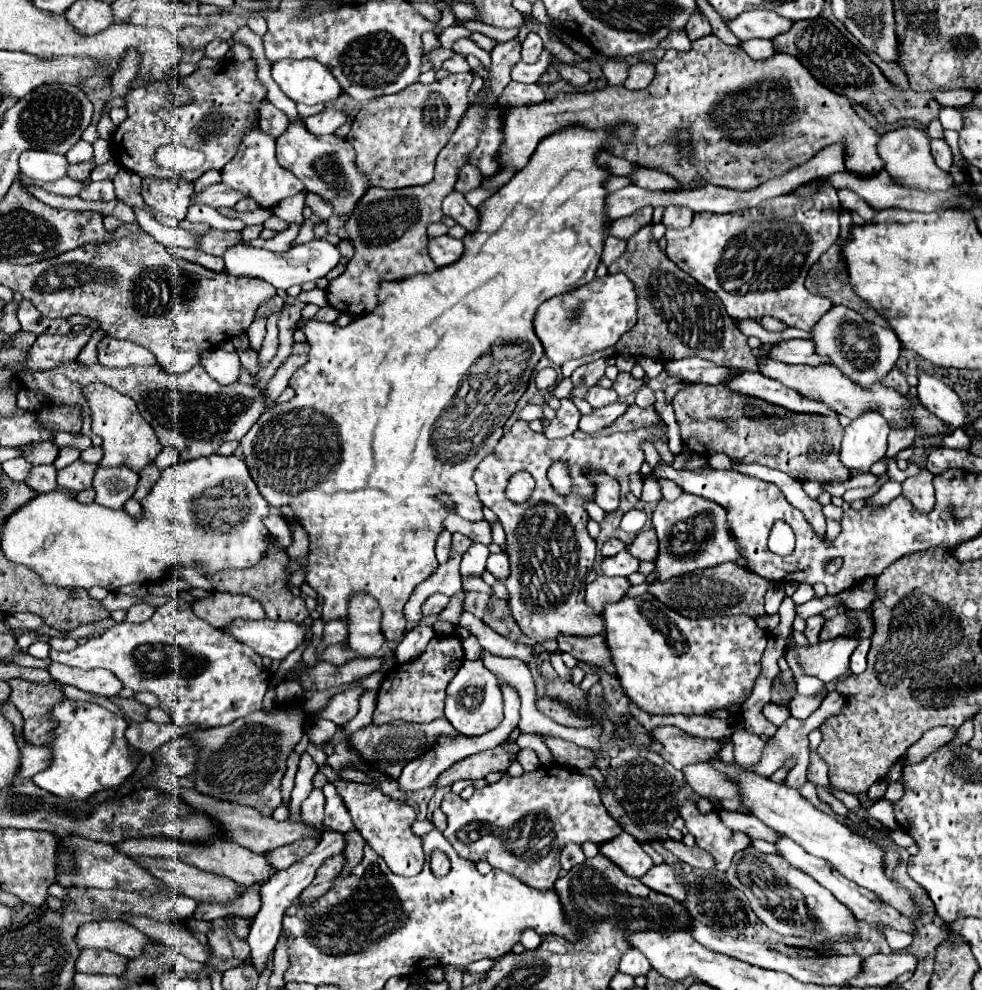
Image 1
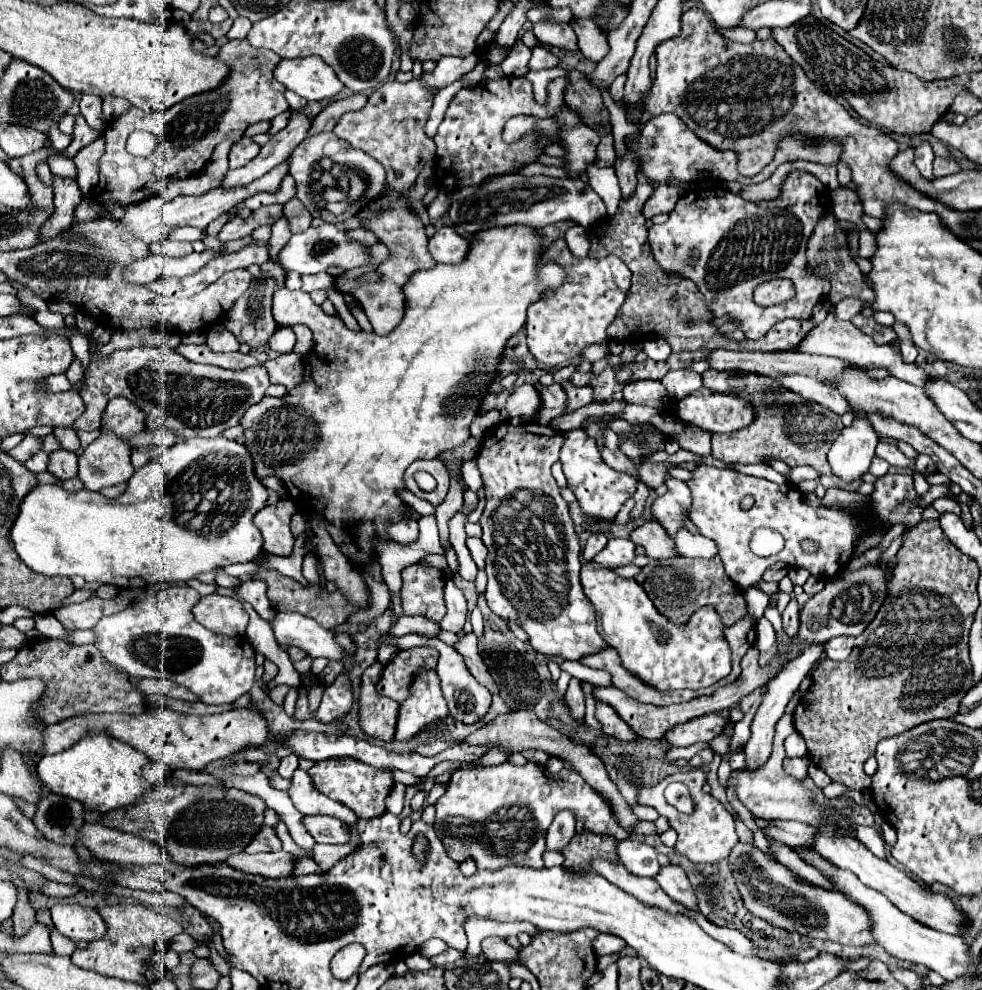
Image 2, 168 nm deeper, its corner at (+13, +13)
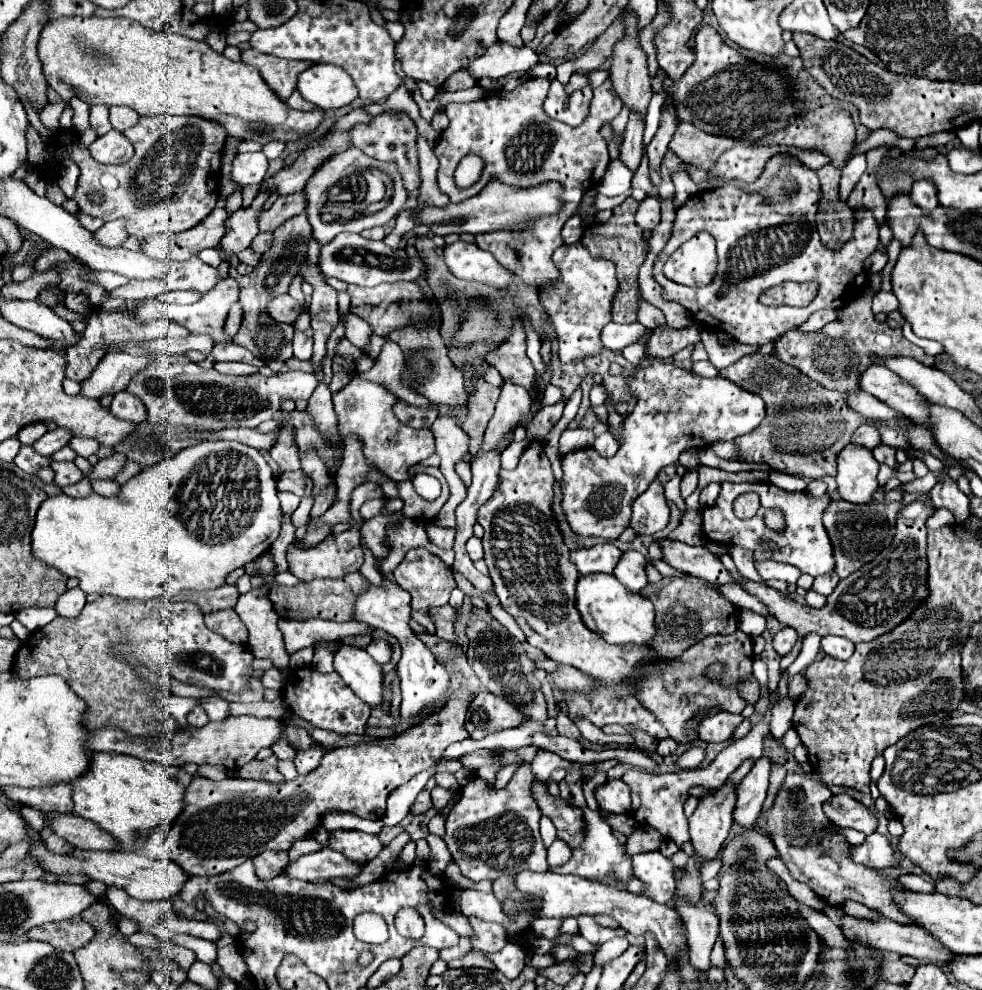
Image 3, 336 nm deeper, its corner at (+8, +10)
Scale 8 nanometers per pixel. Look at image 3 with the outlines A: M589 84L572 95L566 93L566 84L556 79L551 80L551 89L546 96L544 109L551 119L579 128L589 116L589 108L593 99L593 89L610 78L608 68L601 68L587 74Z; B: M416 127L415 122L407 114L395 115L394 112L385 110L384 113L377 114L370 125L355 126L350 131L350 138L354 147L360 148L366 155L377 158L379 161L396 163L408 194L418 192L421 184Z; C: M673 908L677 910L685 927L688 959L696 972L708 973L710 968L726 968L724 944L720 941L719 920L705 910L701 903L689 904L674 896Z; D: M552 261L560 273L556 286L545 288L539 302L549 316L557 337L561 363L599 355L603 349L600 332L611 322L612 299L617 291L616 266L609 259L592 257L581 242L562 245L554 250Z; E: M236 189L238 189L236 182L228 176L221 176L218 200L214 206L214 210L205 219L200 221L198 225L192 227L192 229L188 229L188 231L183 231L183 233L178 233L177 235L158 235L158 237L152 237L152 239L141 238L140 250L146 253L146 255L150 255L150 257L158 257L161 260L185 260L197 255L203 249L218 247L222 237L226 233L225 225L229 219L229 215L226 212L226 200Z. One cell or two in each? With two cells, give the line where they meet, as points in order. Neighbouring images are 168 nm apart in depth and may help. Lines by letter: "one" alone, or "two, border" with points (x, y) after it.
A: one
B: one
C: two, border (718, 934), (709, 952), (709, 964), (711, 966)
D: one
E: one

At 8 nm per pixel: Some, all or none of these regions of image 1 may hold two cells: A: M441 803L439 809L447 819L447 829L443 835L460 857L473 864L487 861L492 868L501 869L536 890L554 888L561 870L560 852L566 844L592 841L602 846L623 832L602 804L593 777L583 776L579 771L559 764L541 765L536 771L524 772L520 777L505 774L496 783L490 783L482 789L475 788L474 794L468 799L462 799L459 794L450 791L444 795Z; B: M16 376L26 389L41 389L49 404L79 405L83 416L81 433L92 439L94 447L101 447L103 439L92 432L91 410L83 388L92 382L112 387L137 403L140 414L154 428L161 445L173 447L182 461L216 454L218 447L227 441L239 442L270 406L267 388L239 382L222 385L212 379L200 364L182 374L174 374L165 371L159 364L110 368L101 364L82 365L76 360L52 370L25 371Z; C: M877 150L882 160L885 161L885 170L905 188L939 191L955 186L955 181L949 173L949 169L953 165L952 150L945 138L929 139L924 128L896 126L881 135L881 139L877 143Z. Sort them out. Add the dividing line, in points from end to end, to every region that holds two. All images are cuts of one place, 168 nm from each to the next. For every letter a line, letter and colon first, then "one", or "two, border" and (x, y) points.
A: one
B: one
C: two, border (931, 139), (929, 141), (930, 154), (933, 162), (948, 172)

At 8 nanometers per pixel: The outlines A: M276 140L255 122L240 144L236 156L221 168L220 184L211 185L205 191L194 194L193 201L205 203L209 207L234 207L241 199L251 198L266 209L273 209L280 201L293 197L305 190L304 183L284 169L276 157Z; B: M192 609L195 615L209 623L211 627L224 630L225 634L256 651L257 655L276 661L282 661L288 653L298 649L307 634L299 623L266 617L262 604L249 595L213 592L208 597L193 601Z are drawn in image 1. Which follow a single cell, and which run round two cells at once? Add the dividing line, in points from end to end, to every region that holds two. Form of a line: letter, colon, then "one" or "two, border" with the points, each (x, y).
A: two, border (221, 182), (237, 189), (245, 197)
B: two, border (265, 618), (234, 619), (222, 629)

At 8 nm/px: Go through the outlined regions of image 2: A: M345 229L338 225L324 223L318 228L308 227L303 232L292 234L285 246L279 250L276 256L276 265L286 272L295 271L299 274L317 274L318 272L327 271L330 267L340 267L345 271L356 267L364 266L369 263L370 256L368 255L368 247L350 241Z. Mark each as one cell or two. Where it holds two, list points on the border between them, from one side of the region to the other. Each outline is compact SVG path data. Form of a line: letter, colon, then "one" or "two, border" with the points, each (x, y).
A: one

